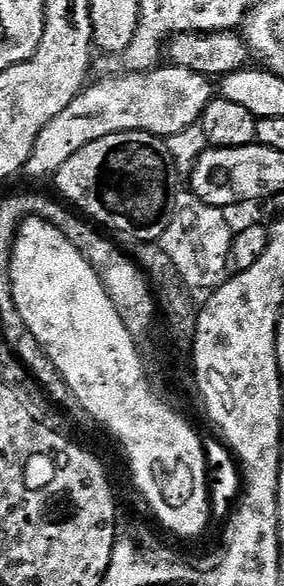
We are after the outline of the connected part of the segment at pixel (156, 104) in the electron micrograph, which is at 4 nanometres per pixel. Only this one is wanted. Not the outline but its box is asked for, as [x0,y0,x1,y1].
[26,66,213,180]

